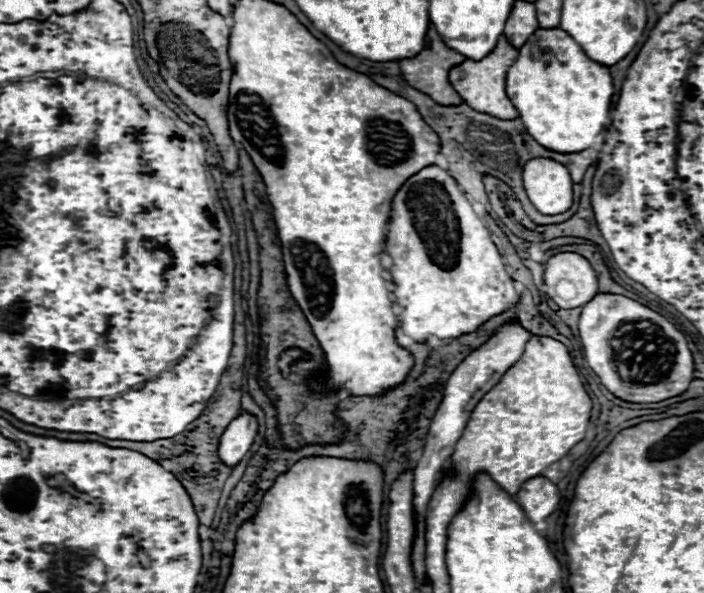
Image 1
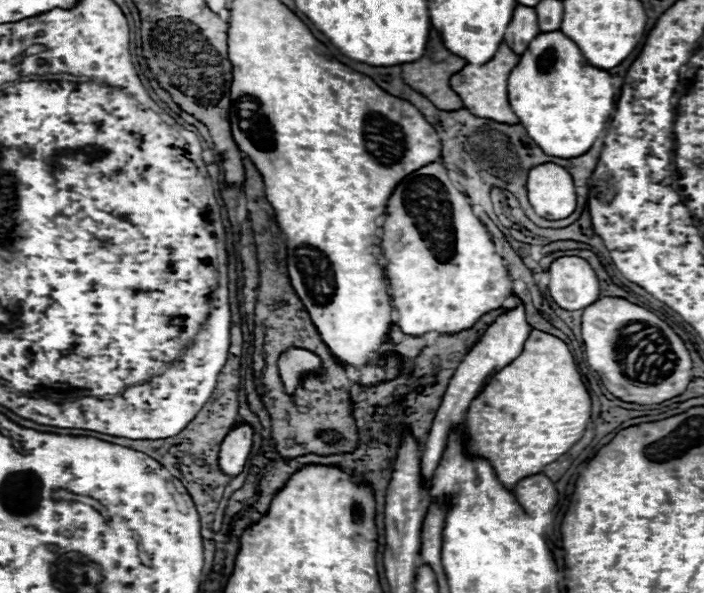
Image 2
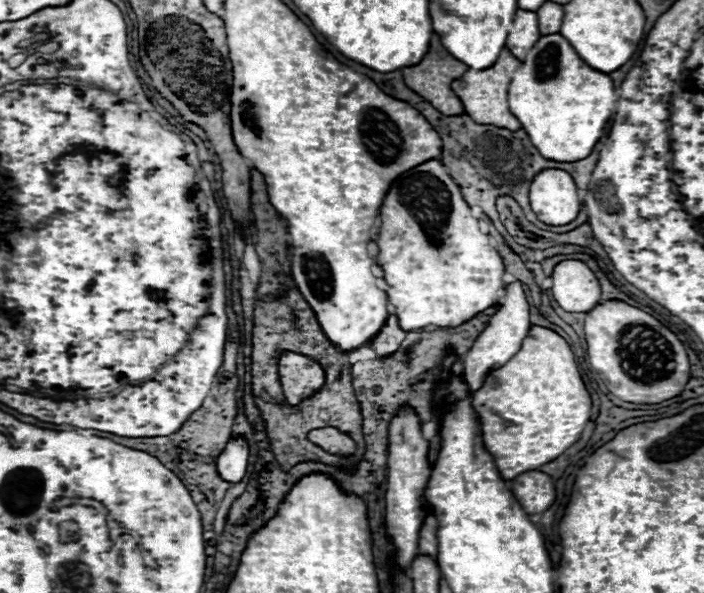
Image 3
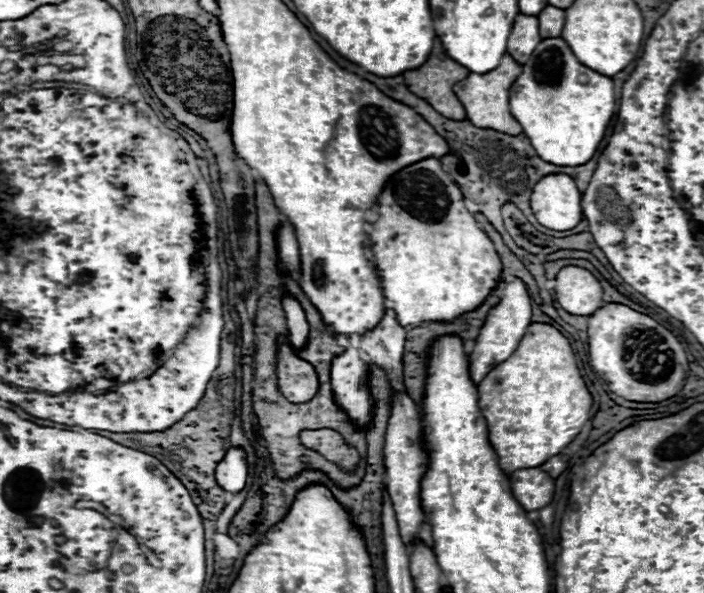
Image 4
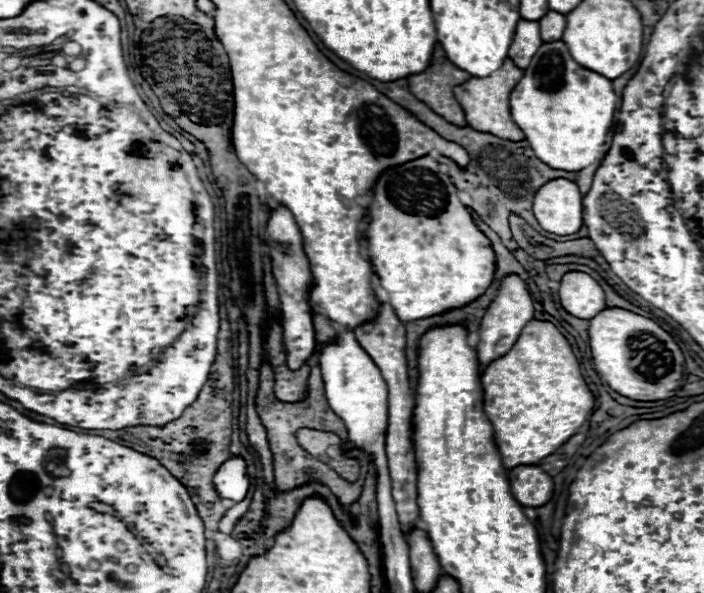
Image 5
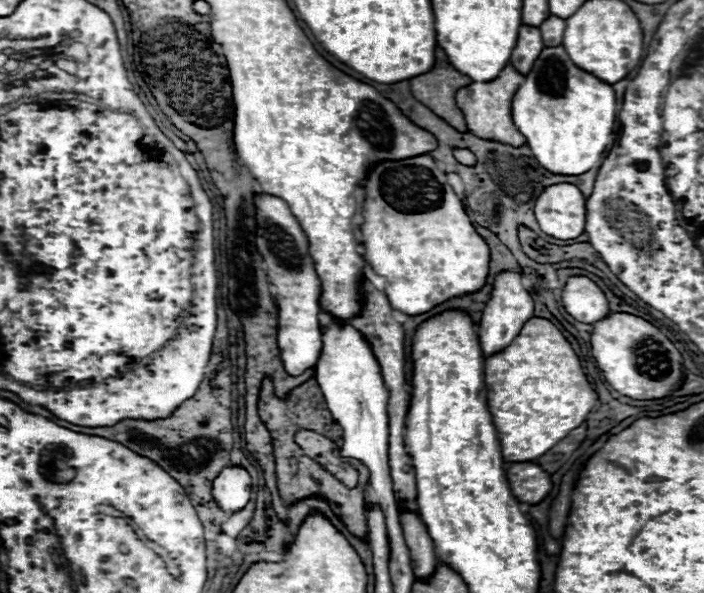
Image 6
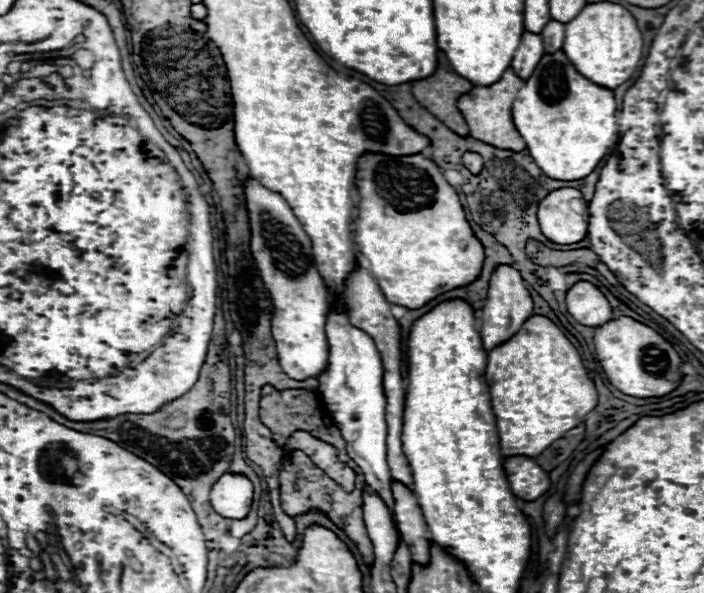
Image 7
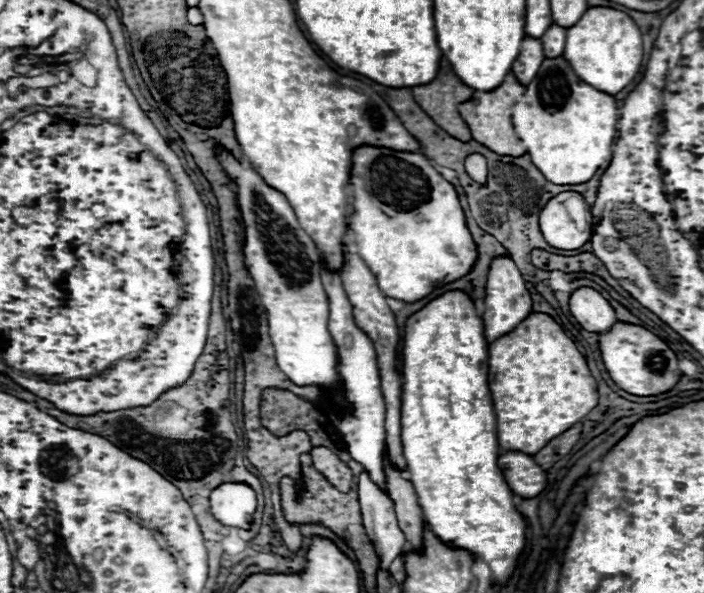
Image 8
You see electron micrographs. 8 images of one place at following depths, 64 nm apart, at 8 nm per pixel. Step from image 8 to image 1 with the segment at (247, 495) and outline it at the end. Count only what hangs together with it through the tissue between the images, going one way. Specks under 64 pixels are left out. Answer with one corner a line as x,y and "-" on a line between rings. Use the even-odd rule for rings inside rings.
248,412
238,414
230,422
230,426
224,430
224,434
220,438
220,446
218,446
220,458
228,466
238,464
244,458
244,454
250,450
256,432
258,432
258,420
256,420
256,416
248,414

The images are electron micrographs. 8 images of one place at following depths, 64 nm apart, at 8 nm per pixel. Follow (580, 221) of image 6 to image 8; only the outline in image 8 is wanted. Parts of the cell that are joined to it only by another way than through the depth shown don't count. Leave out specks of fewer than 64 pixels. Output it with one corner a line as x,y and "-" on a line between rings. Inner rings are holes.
562,192
546,202
540,210
540,230
550,246
574,250
590,240
590,230
578,230
576,222
566,210
566,200
576,198
578,192

